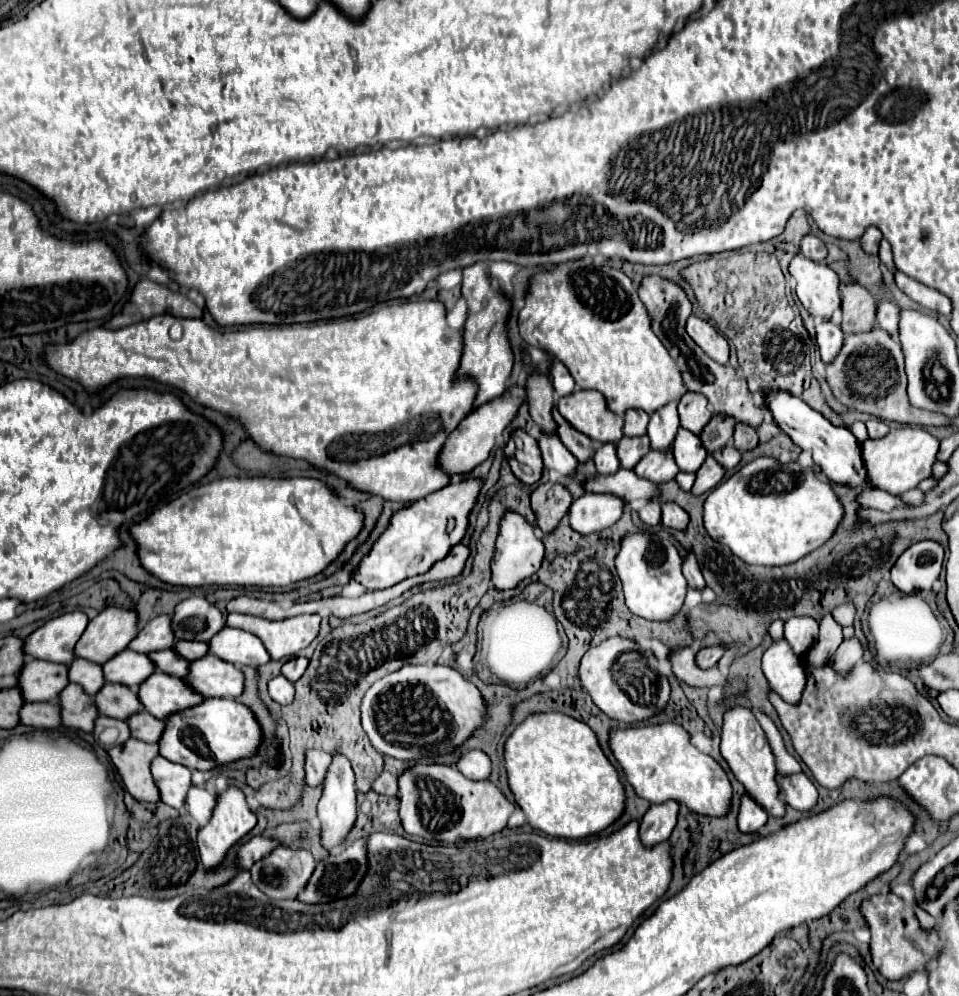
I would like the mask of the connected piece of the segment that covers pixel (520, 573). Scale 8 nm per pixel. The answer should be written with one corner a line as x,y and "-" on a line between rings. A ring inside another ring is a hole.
505,512
499,522
499,534
495,540
495,552
491,560
493,586
499,590
515,588
523,578
539,570
541,560
543,560
543,542
541,538
537,538
535,528
523,516
517,516
517,512

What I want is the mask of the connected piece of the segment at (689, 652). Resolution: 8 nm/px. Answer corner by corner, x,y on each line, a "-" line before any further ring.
693,646
671,650
669,662
671,662
673,674
679,680
683,680
685,684
691,684
697,688
713,688
713,686
725,686
727,684
727,678
717,668
701,670
695,664
695,648

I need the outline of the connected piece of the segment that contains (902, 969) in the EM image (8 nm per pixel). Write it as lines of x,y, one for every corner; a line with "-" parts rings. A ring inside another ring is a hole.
875,894
861,902
859,906
869,930
871,930
871,958
875,968
887,978
887,980
901,980
909,976
915,970
923,970
927,962
933,962
939,946
935,940
931,940
931,934
921,930
913,906
905,904
899,896
891,894

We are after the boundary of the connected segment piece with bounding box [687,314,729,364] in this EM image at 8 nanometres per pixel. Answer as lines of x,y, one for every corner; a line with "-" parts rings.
691,314
687,318
687,334
707,356
711,356
719,364
727,364
729,344
707,320
701,320
699,316

